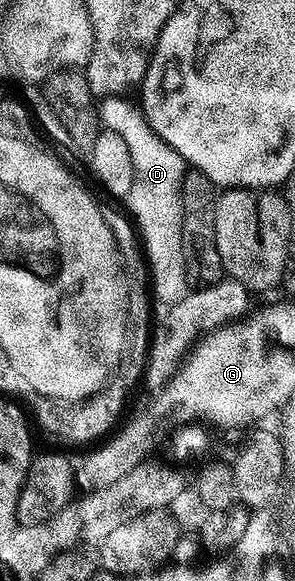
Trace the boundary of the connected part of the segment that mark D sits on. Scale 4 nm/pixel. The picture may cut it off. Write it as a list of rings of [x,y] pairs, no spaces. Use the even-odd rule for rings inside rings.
[[[106,96],[99,105],[102,124],[126,139],[132,155],[133,182],[125,200],[145,256],[152,298],[163,307],[179,304],[190,294],[184,265],[183,198],[180,191],[187,166],[176,150],[149,125],[142,108],[124,96]]]

